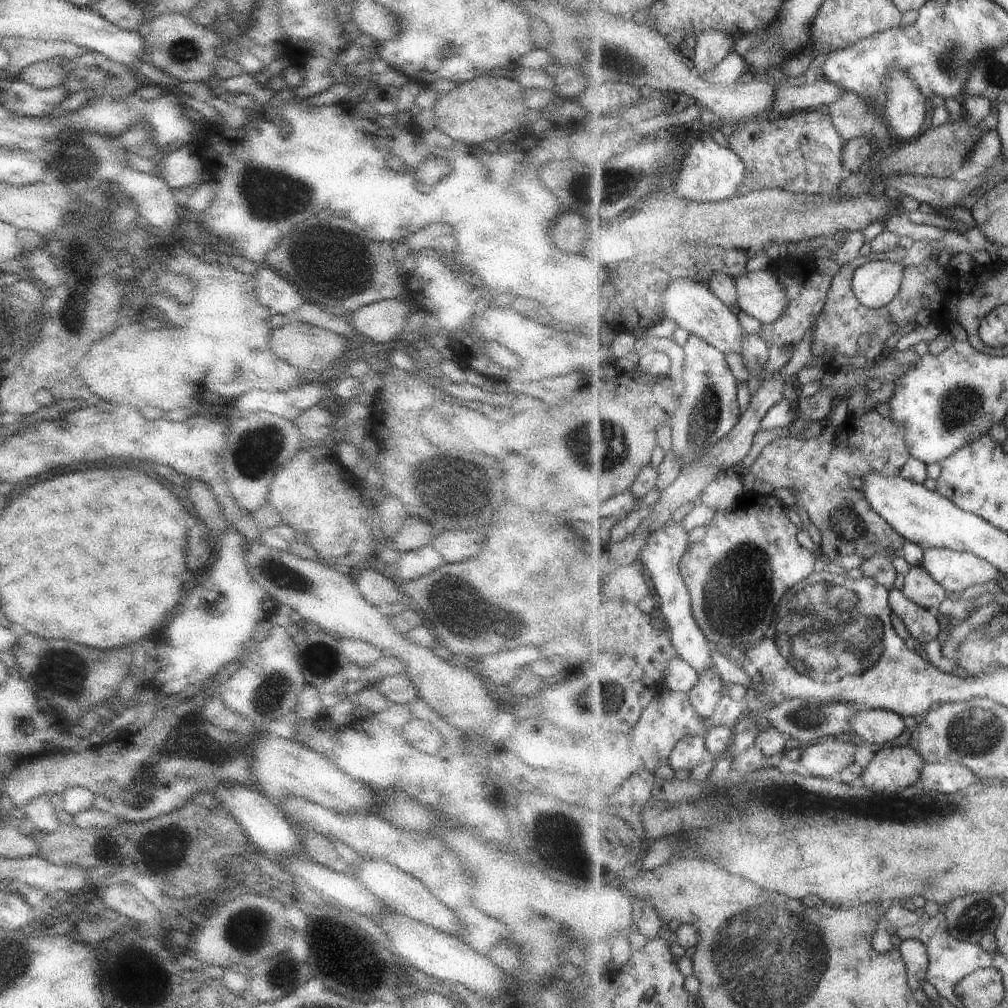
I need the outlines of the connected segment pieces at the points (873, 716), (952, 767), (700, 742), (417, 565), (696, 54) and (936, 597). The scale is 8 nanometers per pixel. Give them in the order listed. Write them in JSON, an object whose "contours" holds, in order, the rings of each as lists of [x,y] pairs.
{"contours":[[[[873,708],[857,712],[849,724],[863,741],[878,749],[903,734],[907,728],[903,718],[895,712]]],[[[937,762],[927,764],[925,772],[921,772],[921,784],[925,790],[937,790],[937,792],[957,792],[967,786],[971,786],[977,776],[967,770],[965,766],[959,766],[957,762]]],[[[687,735],[673,747],[672,753],[669,755],[669,762],[675,770],[687,768],[690,771],[708,757],[710,755],[704,738],[697,735]]],[[[431,544],[404,552],[395,562],[397,580],[403,584],[414,581],[437,570],[443,563],[443,558]]],[[[705,30],[705,34],[697,36],[696,48],[690,54],[694,67],[701,75],[713,70],[733,50],[735,41],[725,32]]],[[[922,566],[905,573],[902,592],[924,608],[935,609],[945,600],[945,588]]]]}

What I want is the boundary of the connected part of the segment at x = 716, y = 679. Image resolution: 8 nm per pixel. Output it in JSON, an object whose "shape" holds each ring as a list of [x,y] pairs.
{"shape":[[[715,666],[705,669],[703,672],[700,672],[700,679],[697,685],[695,685],[691,690],[690,701],[694,706],[694,709],[699,713],[700,717],[709,717],[719,706],[721,698],[725,692],[722,690],[724,688],[724,682],[721,682],[721,676],[717,674]]]}

